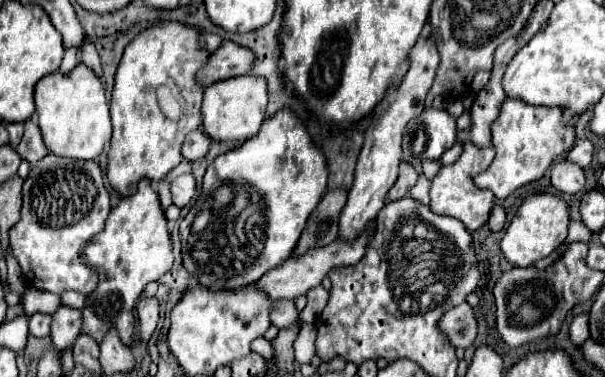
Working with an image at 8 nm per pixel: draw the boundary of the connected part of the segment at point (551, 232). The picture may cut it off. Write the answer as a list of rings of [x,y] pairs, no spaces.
[[[546,193],[526,197],[526,201],[520,205],[518,213],[514,215],[514,219],[502,239],[504,257],[514,267],[534,265],[536,261],[548,257],[560,243],[564,243],[564,239],[568,235],[568,221],[570,221],[570,209],[562,199],[558,199],[554,195],[546,195]]]

